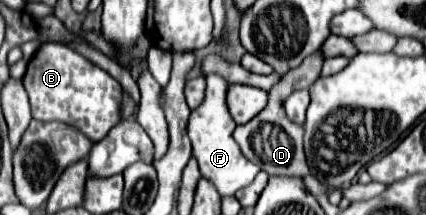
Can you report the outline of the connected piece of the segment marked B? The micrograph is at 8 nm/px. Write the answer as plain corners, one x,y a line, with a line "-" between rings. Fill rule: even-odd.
41,44
23,76
23,86
31,100
31,114
41,122
63,122
81,130
91,142
103,140
121,120
123,88
103,68
61,44

